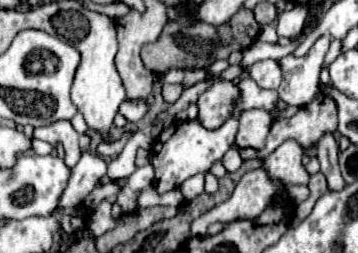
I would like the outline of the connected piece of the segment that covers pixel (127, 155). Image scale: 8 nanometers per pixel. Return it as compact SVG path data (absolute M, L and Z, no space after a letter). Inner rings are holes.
M139 131L133 135L133 139L129 139L129 143L125 145L125 149L119 153L117 159L113 159L109 163L109 169L107 169L107 175L111 179L119 179L119 177L129 177L137 167L135 167L135 155L137 155L137 149L141 145L151 145L153 139L151 135Z

